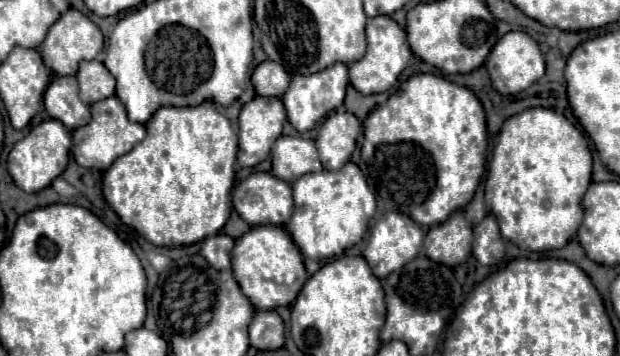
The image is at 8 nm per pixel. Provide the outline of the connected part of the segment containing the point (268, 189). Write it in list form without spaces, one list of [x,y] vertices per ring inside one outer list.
[[[256,172],[234,188],[232,204],[234,204],[234,210],[240,214],[240,218],[246,220],[250,226],[264,226],[264,224],[284,226],[288,224],[294,210],[292,186],[268,172]]]

